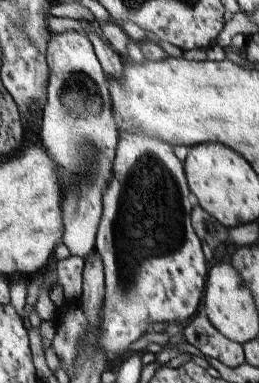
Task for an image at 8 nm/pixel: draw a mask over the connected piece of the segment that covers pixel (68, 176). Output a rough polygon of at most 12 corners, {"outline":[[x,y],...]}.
{"outline":[[90,39],[46,49],[39,142],[60,165],[64,243],[95,250],[119,128]]}

